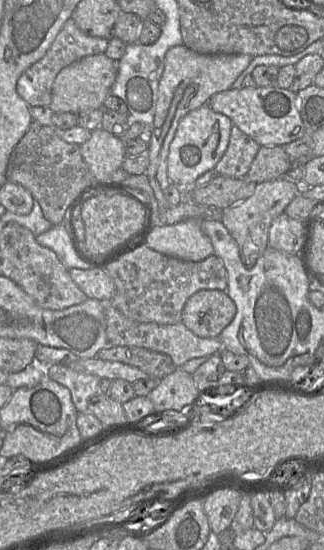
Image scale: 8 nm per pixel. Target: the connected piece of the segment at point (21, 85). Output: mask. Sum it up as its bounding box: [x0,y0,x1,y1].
[16,17,107,107]

